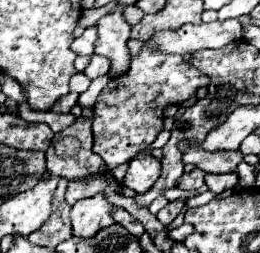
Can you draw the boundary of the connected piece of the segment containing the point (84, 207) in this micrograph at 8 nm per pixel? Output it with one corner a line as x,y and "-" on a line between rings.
103,193
77,201
71,209
73,235
93,237
101,227
113,225
113,209
115,205
111,205

